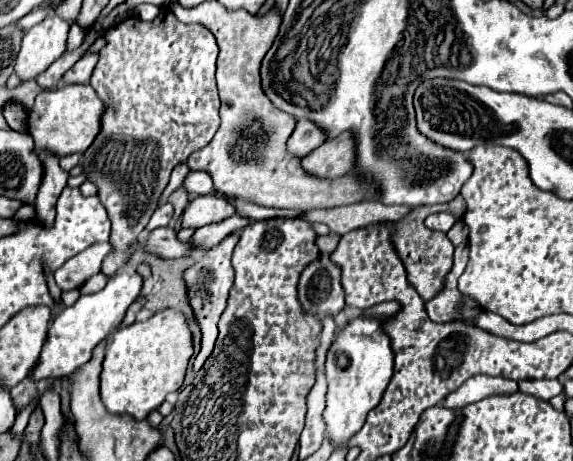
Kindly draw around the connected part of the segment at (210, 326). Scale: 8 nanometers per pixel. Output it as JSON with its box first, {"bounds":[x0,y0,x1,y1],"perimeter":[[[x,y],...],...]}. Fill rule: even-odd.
{"bounds":[183,232,239,372],"perimeter":[[[239,232],[225,236],[217,246],[209,248],[199,262],[195,262],[193,266],[189,266],[183,272],[183,280],[185,280],[185,286],[187,286],[187,300],[189,300],[189,306],[195,314],[195,320],[201,328],[201,352],[197,354],[197,358],[193,362],[193,372],[197,372],[205,364],[209,354],[213,352],[213,346],[215,346],[215,340],[217,340],[217,322],[219,322],[219,318],[221,318],[221,314],[227,306],[229,292],[233,288],[235,272],[233,272],[233,266],[231,266],[231,254],[233,254],[233,248],[235,248],[237,242],[239,242]]]}

